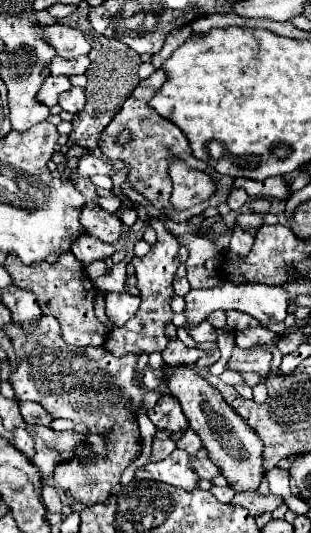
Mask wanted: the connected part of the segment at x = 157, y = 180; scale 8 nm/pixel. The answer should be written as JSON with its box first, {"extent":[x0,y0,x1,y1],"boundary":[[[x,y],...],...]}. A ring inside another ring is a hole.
{"extent":[100,68,232,212],"boundary":[[[160,68],[156,70],[148,80],[146,80],[146,86],[136,86],[136,90],[130,94],[130,98],[124,102],[124,106],[120,108],[120,112],[112,118],[112,122],[106,126],[102,138],[100,138],[100,148],[102,152],[106,154],[108,160],[116,162],[116,160],[124,160],[130,164],[130,174],[128,174],[128,182],[134,190],[138,190],[140,194],[144,194],[150,204],[154,204],[156,208],[164,208],[164,210],[174,210],[172,202],[170,202],[170,194],[172,194],[172,180],[170,180],[170,174],[168,174],[168,168],[170,168],[170,160],[178,158],[182,162],[186,162],[190,168],[198,168],[206,174],[210,174],[214,180],[216,180],[216,194],[212,194],[212,198],[208,202],[202,202],[200,204],[200,212],[208,206],[218,206],[220,202],[226,202],[230,190],[232,190],[232,180],[230,176],[220,176],[216,172],[212,172],[212,168],[204,166],[202,160],[196,160],[192,156],[192,150],[188,146],[188,140],[186,136],[182,134],[182,130],[170,122],[168,118],[160,116],[152,106],[148,106],[150,98],[164,86],[164,82],[168,80],[168,74]],[[128,128],[132,132],[132,140],[126,144],[126,146],[118,146],[116,144],[116,136]]]}

